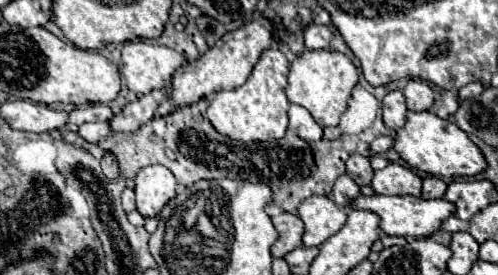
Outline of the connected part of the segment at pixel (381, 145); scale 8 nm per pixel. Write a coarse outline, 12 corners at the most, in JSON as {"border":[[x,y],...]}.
{"border":[[377,136],[369,150],[371,154],[385,154],[393,148],[391,136]]}

